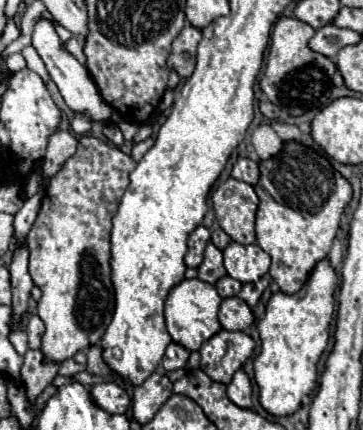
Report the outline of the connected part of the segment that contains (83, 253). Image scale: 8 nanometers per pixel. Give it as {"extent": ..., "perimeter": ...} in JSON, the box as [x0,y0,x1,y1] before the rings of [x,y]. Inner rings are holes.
{"extent":[28,136,136,362],"perimeter":[[[82,136],[80,142],[78,142],[78,150],[72,158],[68,158],[62,168],[52,176],[48,188],[46,188],[46,194],[42,198],[42,208],[38,212],[38,218],[28,234],[28,246],[30,246],[30,276],[34,280],[34,284],[42,290],[42,298],[38,300],[38,316],[42,318],[44,326],[46,326],[46,332],[42,336],[42,352],[46,356],[46,360],[54,360],[54,362],[62,362],[66,358],[72,358],[76,352],[80,350],[86,350],[90,346],[94,346],[96,342],[102,340],[102,334],[106,332],[106,326],[110,324],[110,318],[114,316],[114,284],[112,284],[112,268],[110,268],[110,230],[112,230],[112,218],[120,206],[120,200],[122,200],[122,194],[126,192],[126,186],[130,184],[128,176],[130,172],[134,170],[136,162],[132,160],[132,156],[124,154],[118,146],[114,144],[108,144],[104,140],[98,140],[96,136]]]}

